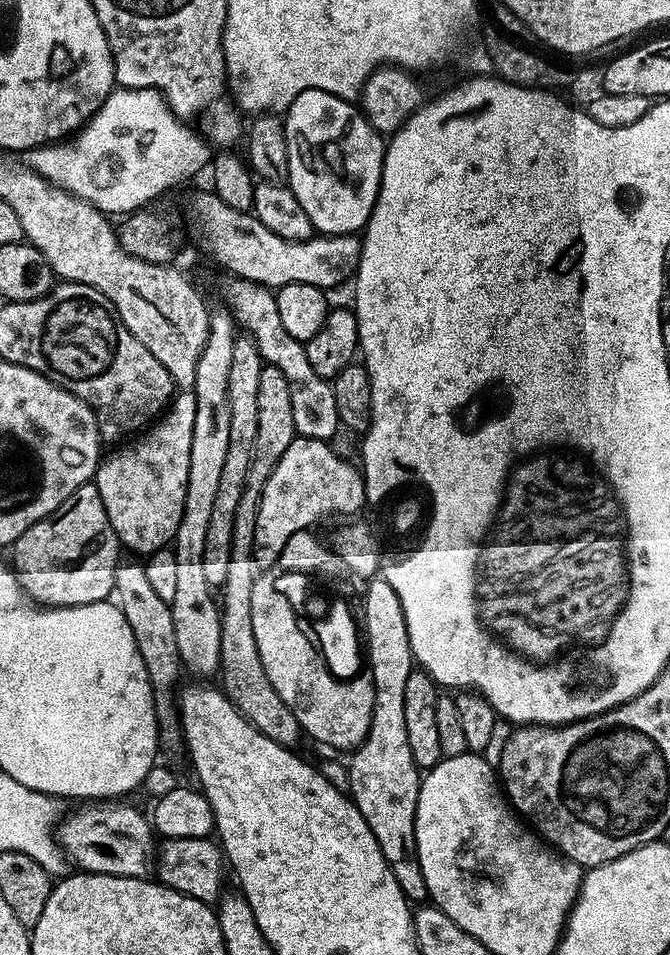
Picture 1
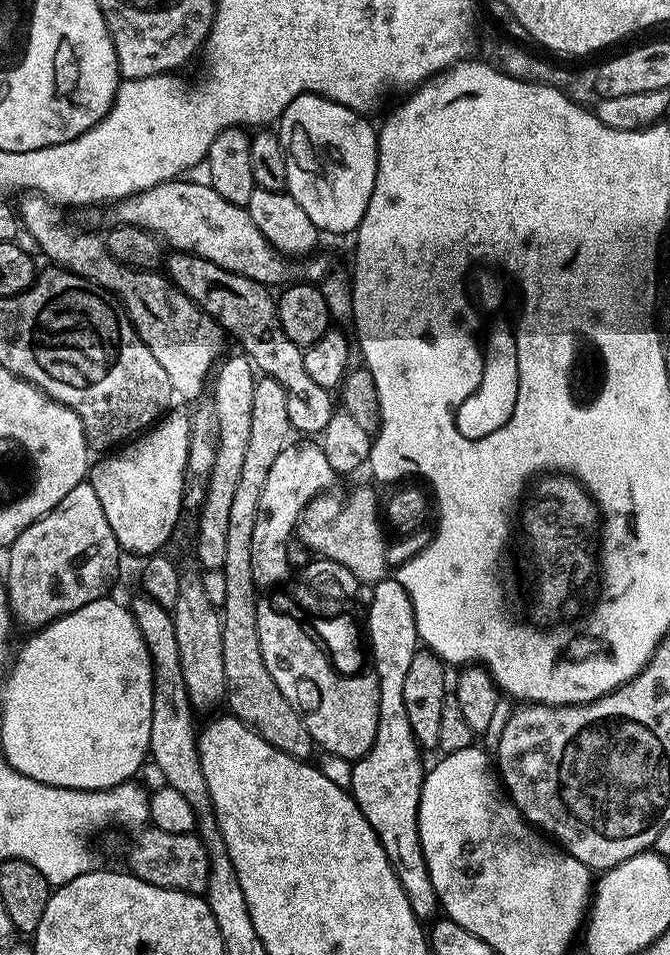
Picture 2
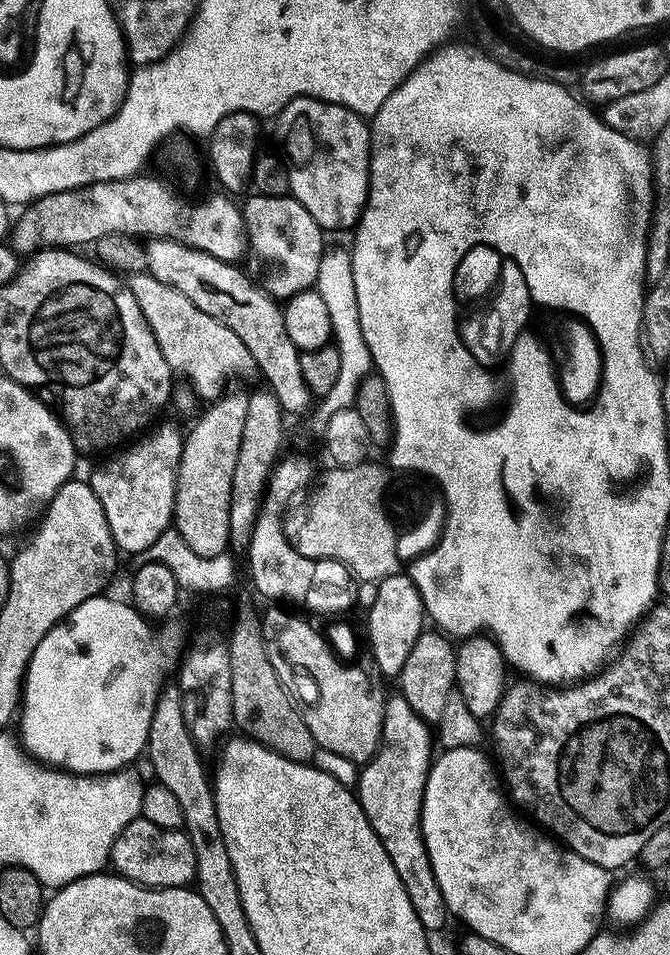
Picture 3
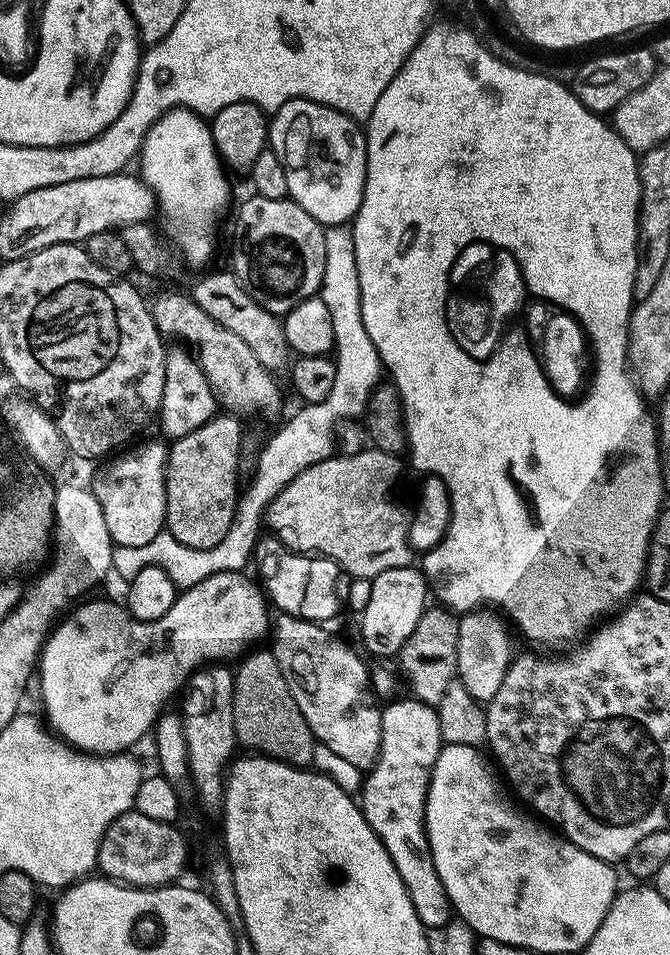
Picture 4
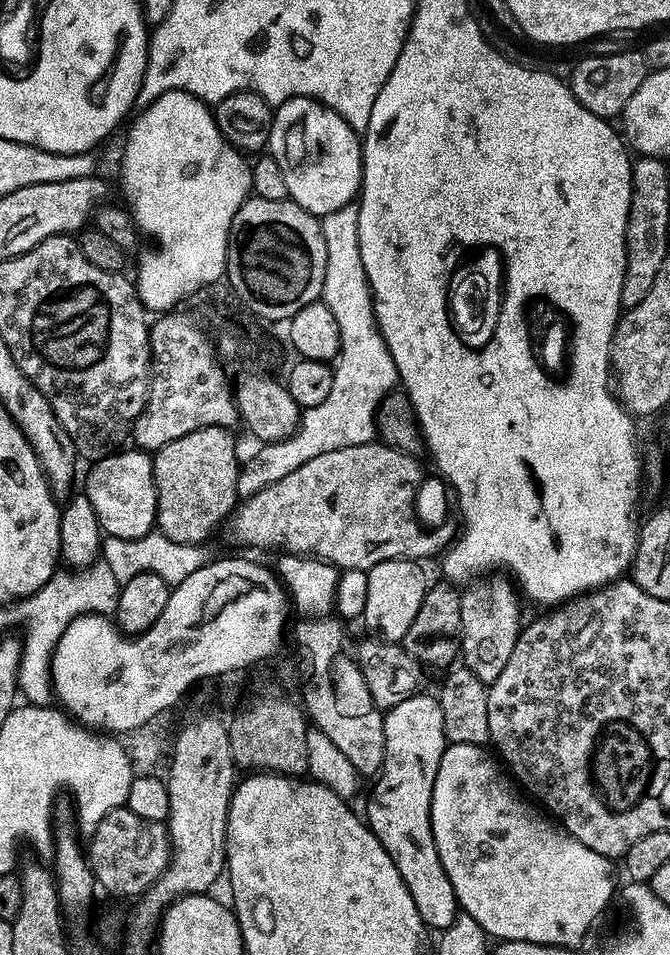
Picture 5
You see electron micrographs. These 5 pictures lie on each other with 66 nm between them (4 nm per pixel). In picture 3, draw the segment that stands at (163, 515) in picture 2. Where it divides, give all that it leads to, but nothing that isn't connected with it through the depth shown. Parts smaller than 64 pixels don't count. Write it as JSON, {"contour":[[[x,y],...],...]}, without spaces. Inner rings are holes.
{"contour":[[[160,424],[154,428],[144,434],[149,436],[141,435],[129,452],[98,465],[90,475],[92,489],[98,502],[102,502],[110,534],[121,553],[147,553],[148,548],[154,546],[154,542],[158,542],[160,535],[169,531],[173,523],[176,468],[180,465],[184,436],[172,424]]]}

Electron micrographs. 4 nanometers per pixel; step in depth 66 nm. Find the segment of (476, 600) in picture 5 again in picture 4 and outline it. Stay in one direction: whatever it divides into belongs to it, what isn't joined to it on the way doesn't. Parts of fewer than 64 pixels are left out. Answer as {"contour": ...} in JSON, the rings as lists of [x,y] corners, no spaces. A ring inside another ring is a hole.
{"contour":[[[473,610],[459,617],[456,679],[464,683],[470,698],[486,702],[498,694],[498,686],[502,686],[502,678],[506,678],[506,670],[514,659],[507,627],[505,617],[496,610]]]}

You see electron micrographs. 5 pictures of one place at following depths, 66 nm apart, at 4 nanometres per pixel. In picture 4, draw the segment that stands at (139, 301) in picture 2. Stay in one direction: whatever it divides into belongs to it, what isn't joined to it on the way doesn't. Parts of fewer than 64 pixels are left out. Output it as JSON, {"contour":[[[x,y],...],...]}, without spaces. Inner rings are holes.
{"contour":[[[164,292],[150,304],[154,322],[164,338],[177,336],[188,344],[200,344],[198,359],[200,369],[206,374],[206,378],[212,387],[212,393],[221,405],[224,404],[229,413],[239,414],[247,418],[255,412],[261,412],[264,416],[276,416],[280,412],[280,384],[277,377],[268,371],[254,350],[238,338],[238,334],[230,334],[226,326],[214,322],[206,310],[202,310],[194,303],[191,295],[180,292]]]}

